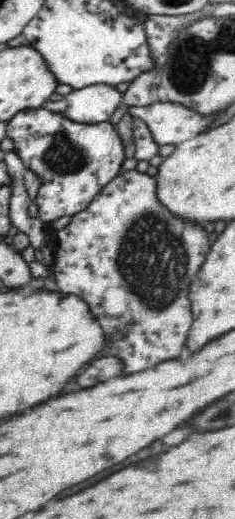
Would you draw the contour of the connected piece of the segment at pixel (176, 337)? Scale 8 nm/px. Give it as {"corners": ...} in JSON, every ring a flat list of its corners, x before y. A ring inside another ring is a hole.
{"corners":[[135,169,119,173,101,187,87,209,79,211,69,225,51,234,55,256,50,272,55,279,55,291,61,295,75,295,87,305,103,331,101,355,121,359,123,375,149,369,181,355,193,326,187,289,209,254,212,243,203,228,185,225,157,202,157,180,154,176]]}

